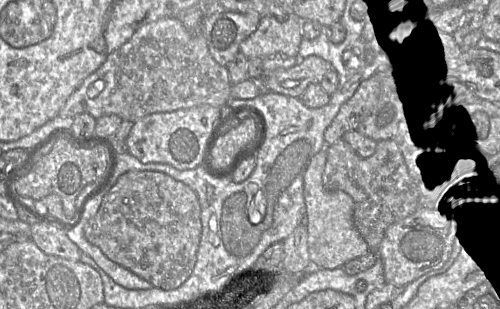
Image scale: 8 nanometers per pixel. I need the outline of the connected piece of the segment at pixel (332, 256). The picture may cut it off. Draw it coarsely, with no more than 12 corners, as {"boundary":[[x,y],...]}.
{"boundary":[[327,148],[304,174],[308,252],[334,269],[370,252],[354,201],[323,183]]}

